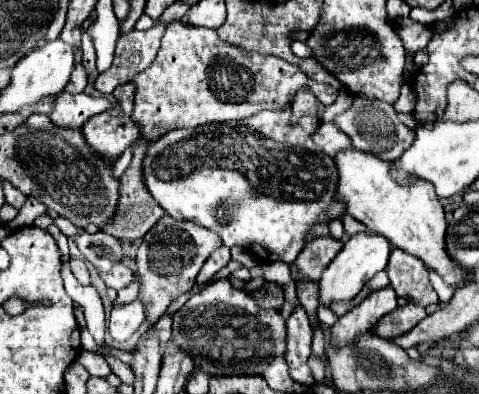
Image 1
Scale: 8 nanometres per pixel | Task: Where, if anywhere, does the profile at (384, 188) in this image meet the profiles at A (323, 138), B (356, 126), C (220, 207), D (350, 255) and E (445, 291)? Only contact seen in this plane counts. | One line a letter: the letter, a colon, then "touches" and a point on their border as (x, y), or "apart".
A: touches (341, 149)
B: touches (372, 154)
C: touches (336, 186)
D: touches (381, 235)
E: touches (442, 277)

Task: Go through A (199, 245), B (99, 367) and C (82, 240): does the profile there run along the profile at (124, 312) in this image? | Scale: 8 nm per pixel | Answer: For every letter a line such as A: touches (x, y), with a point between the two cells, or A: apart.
A: touches (145, 307)
B: apart
C: apart

